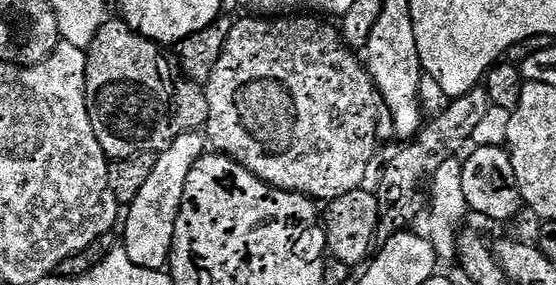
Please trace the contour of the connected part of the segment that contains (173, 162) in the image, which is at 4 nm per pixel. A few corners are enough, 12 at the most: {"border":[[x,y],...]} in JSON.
{"border":[[188,132],[159,153],[123,216],[127,258],[164,269],[187,174],[207,140]]}

